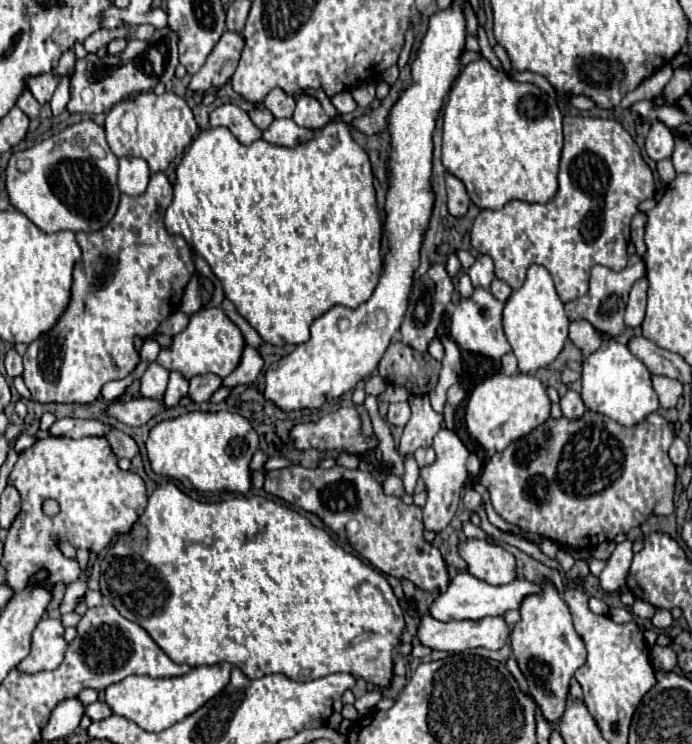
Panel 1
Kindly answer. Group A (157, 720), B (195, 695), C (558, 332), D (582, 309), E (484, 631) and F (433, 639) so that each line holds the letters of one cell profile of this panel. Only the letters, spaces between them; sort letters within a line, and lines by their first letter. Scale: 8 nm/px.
A B
C
D
E F

